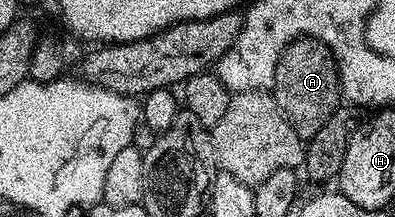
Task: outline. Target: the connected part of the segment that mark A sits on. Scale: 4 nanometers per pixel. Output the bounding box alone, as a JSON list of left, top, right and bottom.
[272,40,343,140]

